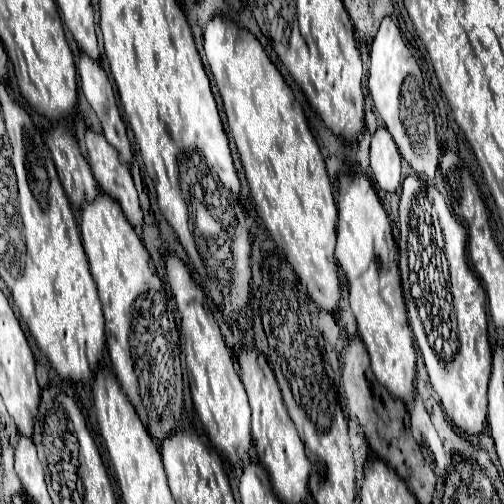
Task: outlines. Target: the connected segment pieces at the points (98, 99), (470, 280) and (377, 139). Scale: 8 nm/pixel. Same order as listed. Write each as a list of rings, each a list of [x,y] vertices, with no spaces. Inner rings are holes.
[[[83,53],[79,59],[79,77],[81,77],[81,89],[101,121],[105,139],[119,151],[119,159],[123,163],[129,163],[131,145],[129,145],[129,139],[125,133],[125,123],[121,121],[115,93],[113,93],[107,73],[103,71],[103,67],[97,61],[93,61],[91,57],[87,57]]]
[[[429,185],[427,197],[433,203],[433,209],[439,217],[441,231],[445,237],[445,255],[449,261],[449,283],[451,283],[451,295],[453,295],[453,309],[457,317],[457,337],[459,337],[459,351],[451,363],[443,363],[437,359],[433,349],[429,349],[429,343],[425,341],[425,335],[415,335],[415,341],[419,345],[419,351],[425,359],[425,367],[429,373],[429,381],[435,389],[435,393],[441,399],[441,405],[447,413],[447,417],[465,433],[479,435],[485,429],[487,419],[487,383],[491,375],[491,347],[487,341],[487,309],[485,309],[485,295],[479,279],[475,277],[473,269],[467,263],[467,231],[465,227],[453,217],[449,205],[441,197],[441,193]]]
[[[379,127],[371,139],[371,169],[375,183],[395,193],[401,187],[401,155],[385,127]]]

